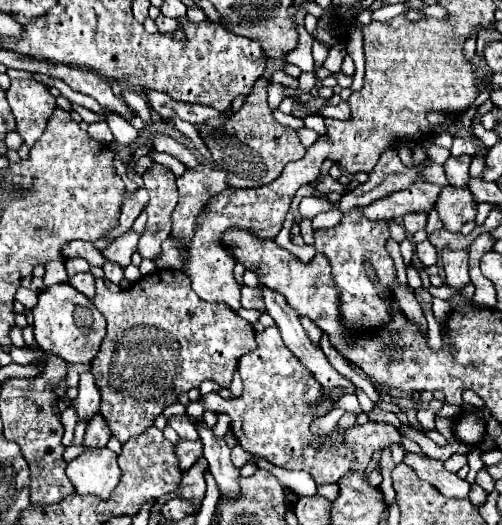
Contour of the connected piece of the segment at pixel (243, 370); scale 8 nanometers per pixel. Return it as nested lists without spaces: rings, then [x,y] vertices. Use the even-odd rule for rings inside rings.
[[[276,326],[260,332],[256,342],[256,352],[242,356],[238,362],[238,372],[244,382],[242,396],[228,401],[216,392],[208,393],[202,400],[190,402],[186,406],[189,417],[202,417],[206,410],[228,414],[232,418],[232,434],[244,450],[284,470],[304,470],[314,478],[316,486],[334,484],[348,474],[348,470],[364,472],[372,452],[390,448],[394,442],[400,444],[400,434],[396,428],[384,422],[368,422],[364,426],[354,424],[344,432],[340,432],[336,426],[330,436],[314,436],[310,432],[312,420],[328,414],[328,410],[334,406],[334,400],[326,398],[320,384],[316,384],[316,380],[312,380],[312,376],[300,368],[300,364],[296,364],[296,358],[292,352],[288,352]]]

